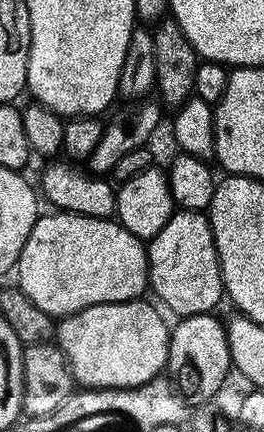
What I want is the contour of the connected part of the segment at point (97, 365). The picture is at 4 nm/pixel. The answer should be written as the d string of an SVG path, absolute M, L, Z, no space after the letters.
M133 300L130 302L107 302L106 304L98 304L91 306L85 310L79 310L73 314L61 317L58 325L54 330L54 338L58 343L60 351L66 356L68 366L72 369L73 379L81 387L84 388L103 388L105 390L112 390L113 388L126 388L127 386L141 386L151 380L151 378L161 377L162 371L168 365L168 335L170 333L169 323L164 323L164 318L145 300Z

